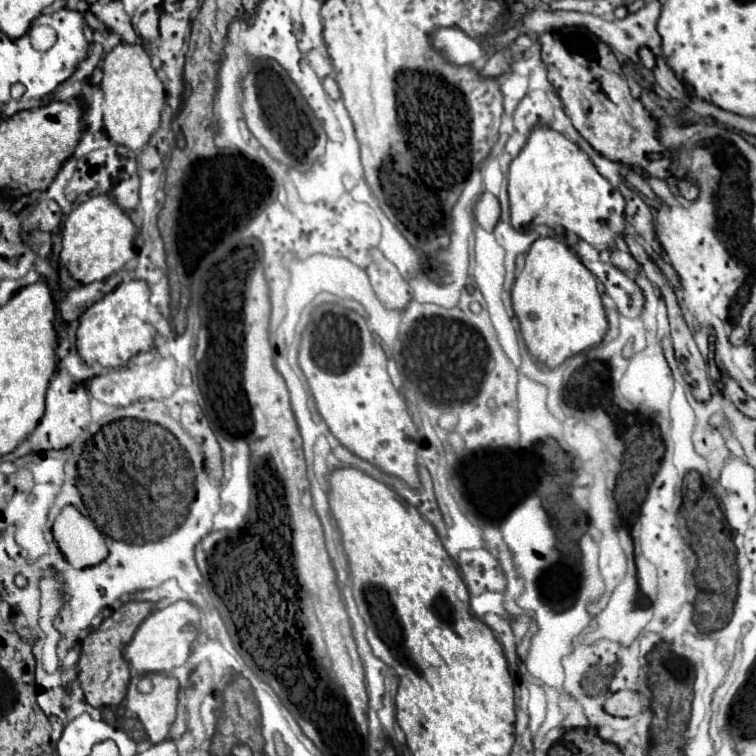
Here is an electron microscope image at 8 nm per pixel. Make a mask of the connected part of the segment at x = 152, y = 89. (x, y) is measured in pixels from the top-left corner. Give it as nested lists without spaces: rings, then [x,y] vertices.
[[[143,44],[115,46],[109,54],[105,54],[101,68],[101,88],[105,94],[103,130],[117,144],[125,144],[127,148],[139,152],[161,126],[161,112],[165,108],[165,84],[159,80]]]

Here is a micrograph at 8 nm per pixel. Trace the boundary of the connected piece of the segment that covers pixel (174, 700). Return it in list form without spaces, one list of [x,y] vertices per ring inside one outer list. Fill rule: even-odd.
[[[153,672],[149,678],[153,680],[153,690],[149,694],[139,694],[135,688],[137,678],[131,680],[127,692],[127,708],[139,716],[149,740],[157,744],[167,738],[177,718],[179,680],[161,672]]]

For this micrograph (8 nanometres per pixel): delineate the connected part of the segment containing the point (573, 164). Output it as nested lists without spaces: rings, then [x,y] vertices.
[[[535,124],[525,146],[509,166],[509,202],[511,202],[511,224],[515,230],[531,230],[537,224],[547,224],[551,228],[563,226],[565,230],[575,232],[577,236],[581,236],[599,250],[613,248],[615,236],[623,236],[625,232],[623,196],[615,192],[615,188],[597,172],[591,158],[577,144],[573,144],[561,132],[557,132],[547,124]]]

